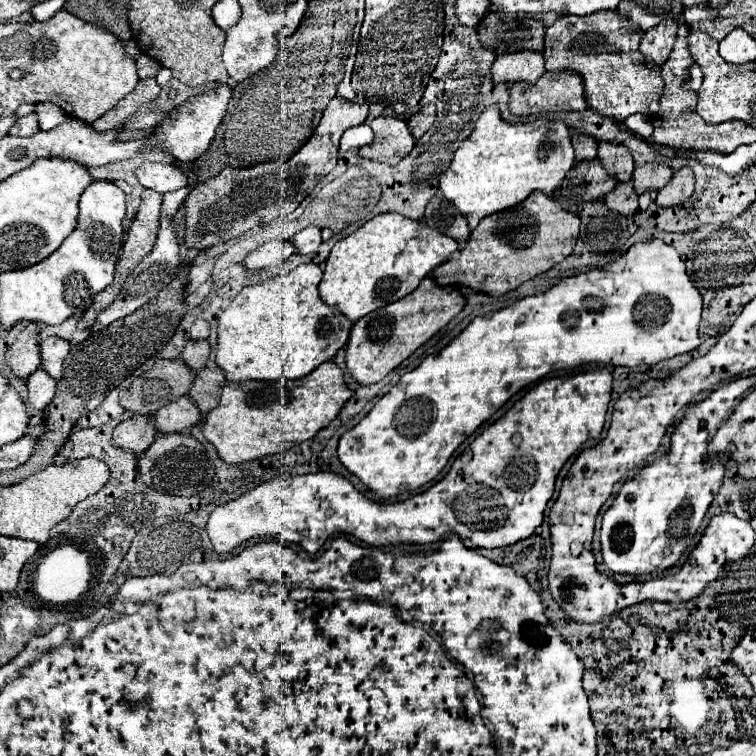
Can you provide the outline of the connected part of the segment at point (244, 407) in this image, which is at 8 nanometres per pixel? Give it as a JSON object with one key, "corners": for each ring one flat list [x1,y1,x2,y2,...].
{"corners":[[326,361,312,373,294,381,242,381,228,383,216,409,202,421,204,437,216,447,218,457,226,463,242,463,264,455,282,453,292,445,312,439,326,427,350,399,342,369]]}

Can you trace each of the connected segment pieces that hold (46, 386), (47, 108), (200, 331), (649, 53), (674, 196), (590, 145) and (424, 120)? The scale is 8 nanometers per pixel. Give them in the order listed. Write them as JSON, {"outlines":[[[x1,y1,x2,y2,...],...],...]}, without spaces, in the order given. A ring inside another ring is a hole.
{"outlines":[[[38,369,34,371,28,379,26,379,26,385,28,385,28,405,32,409,38,409,38,411,44,411,46,405,52,401,54,397,54,389,56,389,56,381,46,375,46,371]],[[50,102,37,104,36,113,38,113,38,119,40,119,40,128,44,131,56,128,69,118,69,115,63,109]],[[196,319,190,329,190,337,192,339,206,339,208,333,210,333,210,325,204,319]],[[666,19,664,23,644,31,640,39,640,53,652,59,654,63,662,65,670,57,674,39,676,39,676,21]],[[688,167,678,169,664,189,658,191,656,203,660,207,676,207,684,203,694,193,694,175]],[[574,133,574,135,572,135,572,145,574,145,576,161,592,161,592,159,596,159,598,143,596,143,596,139,592,139,590,135]],[[426,105,422,107,418,113,414,113,410,119,408,119,408,127,410,127,410,133,414,139,420,139,434,123,434,117,436,117,436,109,434,105]]]}

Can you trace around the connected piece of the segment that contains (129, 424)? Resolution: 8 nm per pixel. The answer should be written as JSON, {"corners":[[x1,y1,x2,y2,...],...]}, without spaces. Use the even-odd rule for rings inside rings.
{"corners":[[134,415,132,419,118,423,112,431,112,443,136,455,144,453,154,441,154,437,156,437,156,427,146,415]]}

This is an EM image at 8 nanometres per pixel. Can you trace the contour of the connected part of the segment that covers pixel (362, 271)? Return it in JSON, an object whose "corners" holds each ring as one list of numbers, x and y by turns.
{"corners":[[398,213,376,215,332,247,318,287,320,299,356,323,364,315,412,293,456,249,458,243,454,239,430,229,422,221,412,221]]}

